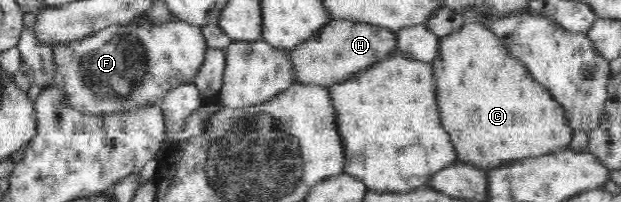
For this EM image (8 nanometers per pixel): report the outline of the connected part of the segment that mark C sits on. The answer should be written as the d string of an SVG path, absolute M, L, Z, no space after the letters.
M466 22L459 32L442 37L440 55L432 62L432 67L439 82L441 120L453 146L457 148L461 162L491 170L511 162L537 159L568 149L573 138L573 127L568 123L565 107L547 88L529 76L528 69L521 61L509 56L508 50L485 26Z

